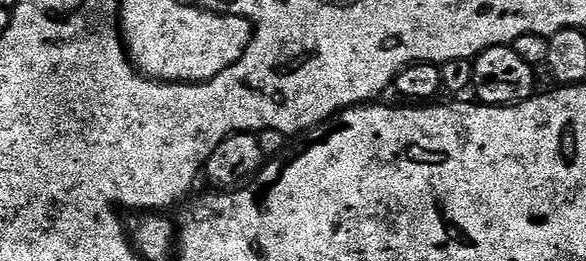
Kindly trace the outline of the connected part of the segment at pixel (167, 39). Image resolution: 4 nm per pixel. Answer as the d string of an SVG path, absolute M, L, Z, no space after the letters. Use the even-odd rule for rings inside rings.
M144 16L144 20L140 20L140 44L130 44L128 55L136 56L132 63L148 79L164 83L200 83L217 77L222 70L238 62L247 38L248 25L242 20L185 20L184 16L172 20L172 16Z

